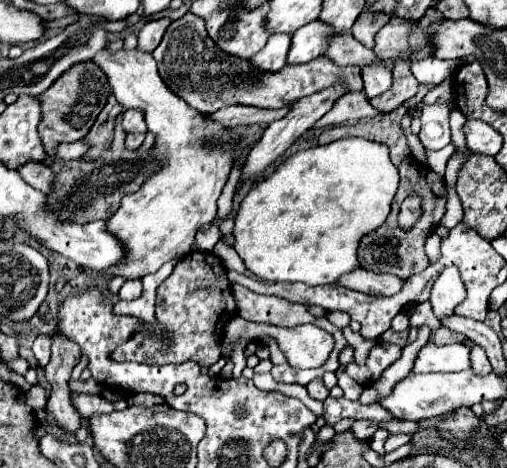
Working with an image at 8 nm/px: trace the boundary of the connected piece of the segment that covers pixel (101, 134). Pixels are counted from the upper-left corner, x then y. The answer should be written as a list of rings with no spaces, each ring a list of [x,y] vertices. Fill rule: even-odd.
[[[111,94],[105,108],[101,110],[101,114],[97,116],[93,128],[89,130],[89,134],[85,136],[85,144],[89,146],[87,154],[83,158],[95,160],[97,156],[101,156],[101,152],[105,152],[105,148],[109,148],[109,144],[113,142],[113,126],[115,126],[115,118],[117,114],[123,112],[121,104],[117,104],[115,96]]]

